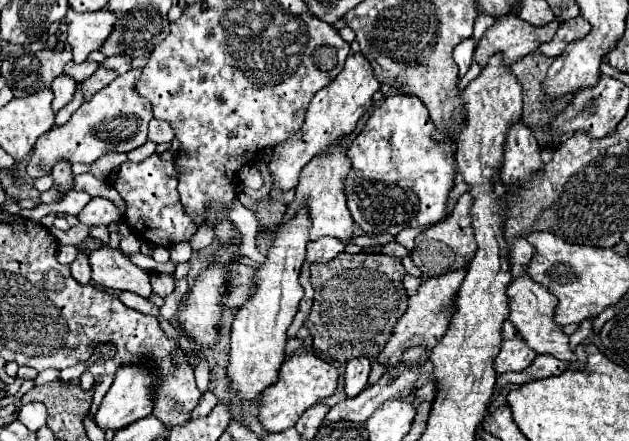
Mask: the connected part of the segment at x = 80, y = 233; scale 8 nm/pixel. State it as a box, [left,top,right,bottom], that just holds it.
[50,223,92,245]

